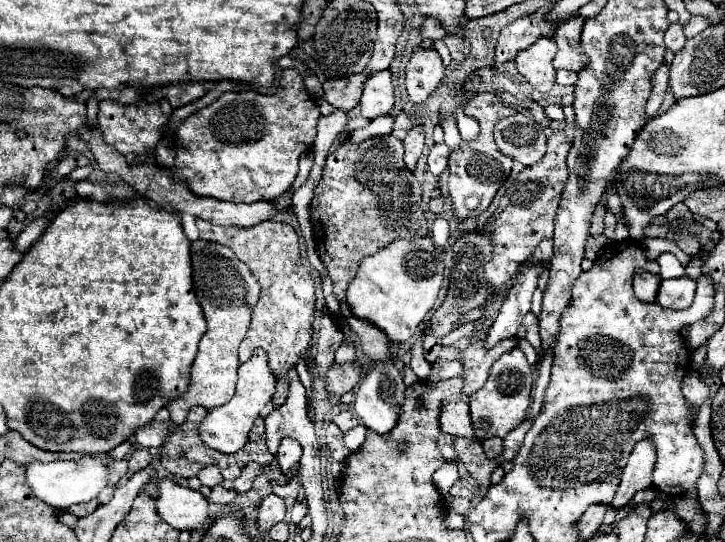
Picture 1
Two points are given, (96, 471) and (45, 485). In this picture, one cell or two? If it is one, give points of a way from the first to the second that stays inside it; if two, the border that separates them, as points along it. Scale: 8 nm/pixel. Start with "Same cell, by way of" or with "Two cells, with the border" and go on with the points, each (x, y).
Same cell, by way of (70, 482)

